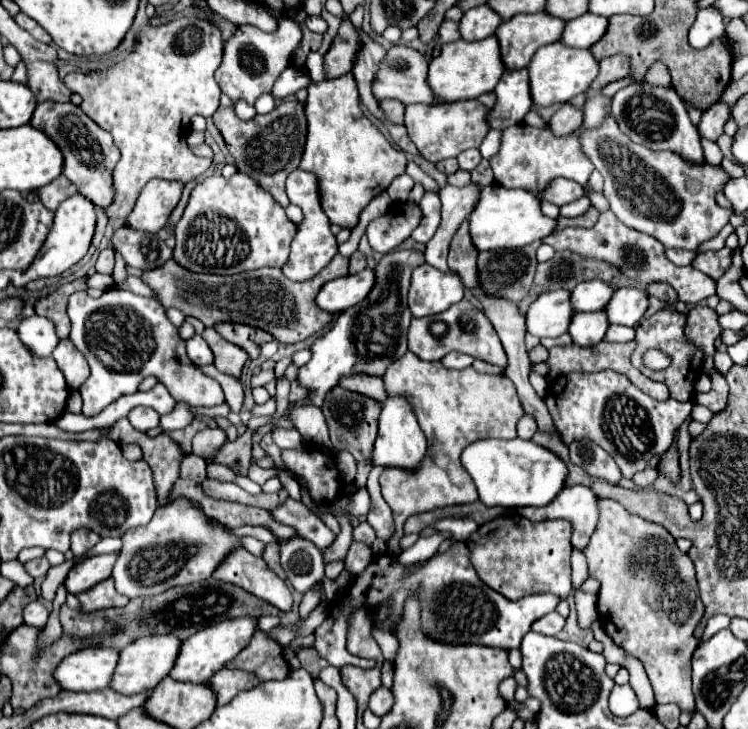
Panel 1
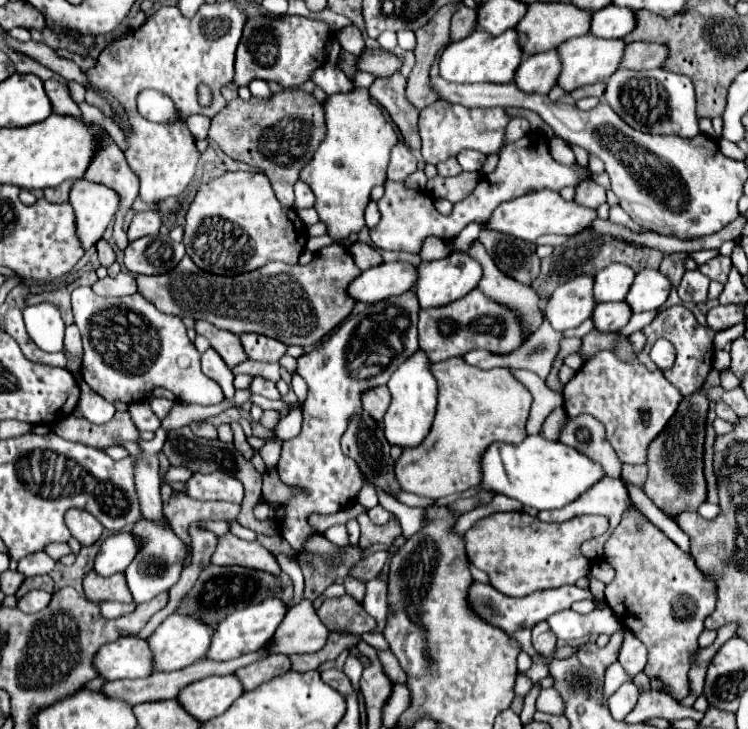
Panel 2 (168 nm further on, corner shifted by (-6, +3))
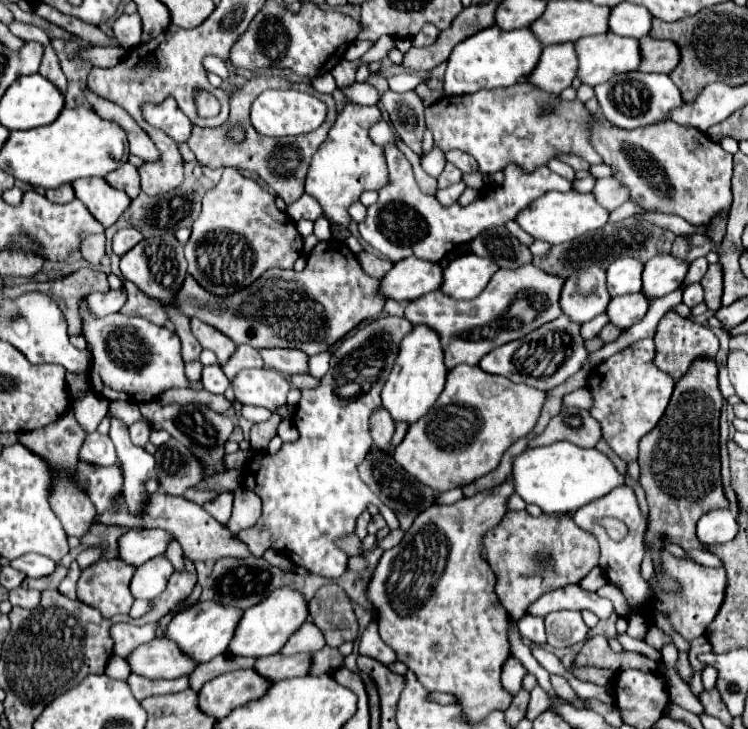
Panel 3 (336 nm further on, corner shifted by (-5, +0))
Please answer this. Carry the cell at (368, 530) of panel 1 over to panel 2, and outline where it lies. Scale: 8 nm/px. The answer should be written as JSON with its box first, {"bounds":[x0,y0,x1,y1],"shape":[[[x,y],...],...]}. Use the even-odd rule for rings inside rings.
{"bounds":[367,504,395,526],"shape":[[[377,504],[375,508],[371,508],[367,514],[369,514],[371,522],[373,522],[373,524],[379,524],[379,526],[387,524],[389,520],[395,520],[395,516],[393,516],[391,512],[387,512],[387,510],[385,510],[381,504]]]}

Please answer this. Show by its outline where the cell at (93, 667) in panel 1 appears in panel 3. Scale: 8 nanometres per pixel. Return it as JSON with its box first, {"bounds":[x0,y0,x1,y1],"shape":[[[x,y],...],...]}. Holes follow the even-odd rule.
{"bounds":[126,637,198,679],"shape":[[[166,637],[152,639],[126,659],[132,667],[132,673],[148,679],[178,679],[190,675],[198,667],[198,661],[182,653],[182,649]]]}

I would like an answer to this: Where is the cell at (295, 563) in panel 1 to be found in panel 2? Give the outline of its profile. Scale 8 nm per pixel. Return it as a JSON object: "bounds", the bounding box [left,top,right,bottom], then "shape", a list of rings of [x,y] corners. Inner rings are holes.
{"bounds":[275,600,329,654],"shape":[[[303,600],[301,604],[293,606],[279,630],[275,632],[275,654],[303,654],[303,652],[317,652],[325,646],[329,638],[327,626],[323,626],[313,610],[311,600]]]}

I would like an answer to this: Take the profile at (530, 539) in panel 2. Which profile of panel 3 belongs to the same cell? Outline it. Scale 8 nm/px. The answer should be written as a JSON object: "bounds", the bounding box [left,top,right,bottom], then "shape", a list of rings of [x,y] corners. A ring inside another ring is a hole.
{"bounds":[484,511,598,621],"shape":[[[508,511],[508,515],[484,535],[484,557],[496,573],[496,593],[508,611],[518,621],[528,607],[544,593],[580,583],[592,567],[598,565],[598,541],[574,525],[568,513],[542,513],[532,517],[528,511]]]}

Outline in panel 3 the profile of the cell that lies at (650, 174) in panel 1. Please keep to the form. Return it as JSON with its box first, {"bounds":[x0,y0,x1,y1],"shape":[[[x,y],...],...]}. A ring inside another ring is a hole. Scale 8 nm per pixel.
{"bounds":[592,117,732,227],"shape":[[[604,117],[592,127],[592,145],[604,163],[614,169],[614,177],[630,189],[638,207],[658,213],[674,213],[700,227],[732,205],[732,155],[698,129],[676,123],[656,123],[632,131],[618,129]]]}

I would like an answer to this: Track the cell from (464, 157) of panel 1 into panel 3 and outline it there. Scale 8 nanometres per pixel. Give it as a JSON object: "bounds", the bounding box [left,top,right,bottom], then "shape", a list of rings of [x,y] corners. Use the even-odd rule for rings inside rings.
{"bounds":[446,149,478,173],"shape":[[[458,149],[448,151],[448,153],[446,153],[446,159],[448,159],[450,163],[454,163],[462,173],[474,173],[474,171],[478,171],[478,165],[476,165],[474,157],[470,157],[468,153],[462,153],[462,151],[458,151]]]}

